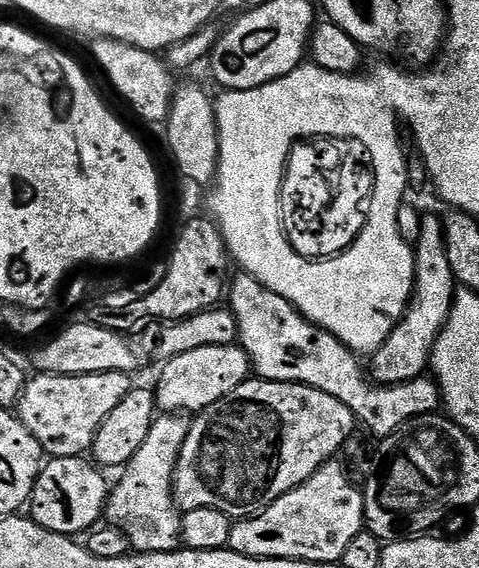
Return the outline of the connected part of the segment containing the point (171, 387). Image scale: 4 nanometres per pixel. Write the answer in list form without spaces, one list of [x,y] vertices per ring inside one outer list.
[[[237,344],[222,347],[198,347],[183,355],[173,357],[163,366],[160,382],[154,385],[157,406],[164,413],[179,413],[181,415],[199,415],[205,409],[218,403],[230,391],[249,378],[251,361],[247,351]]]

